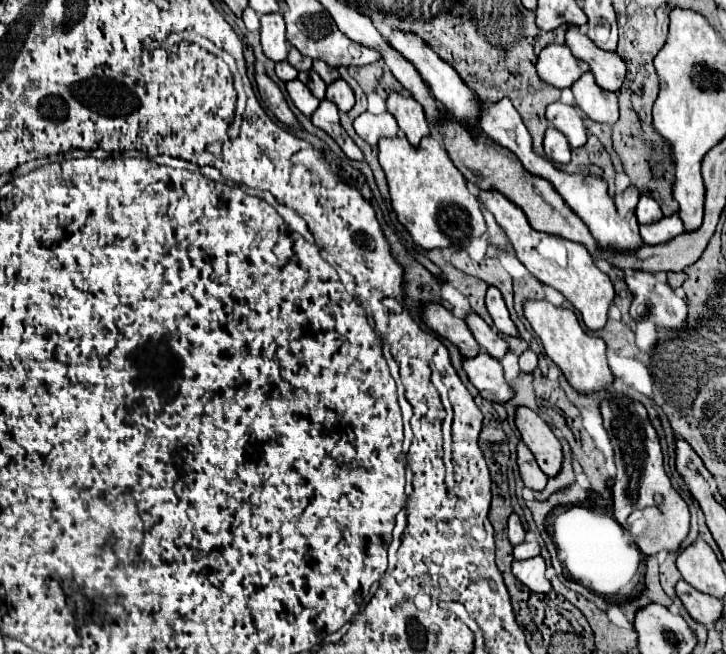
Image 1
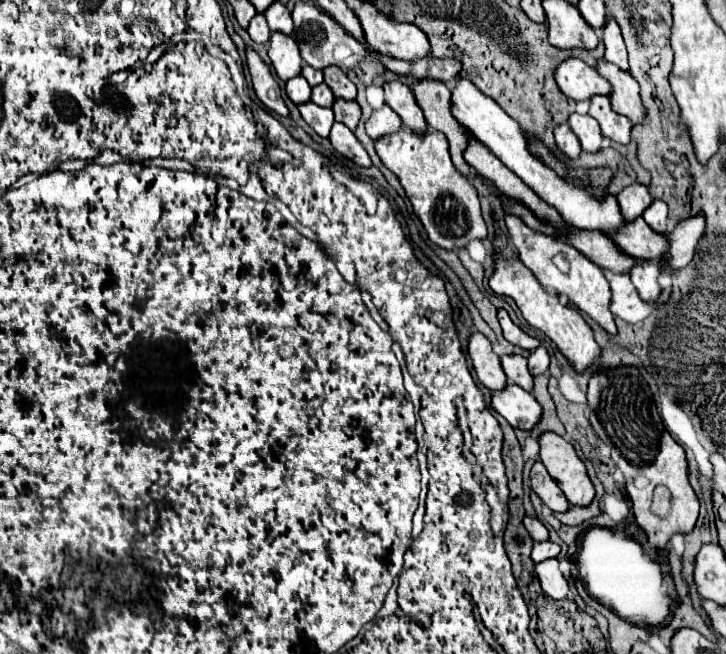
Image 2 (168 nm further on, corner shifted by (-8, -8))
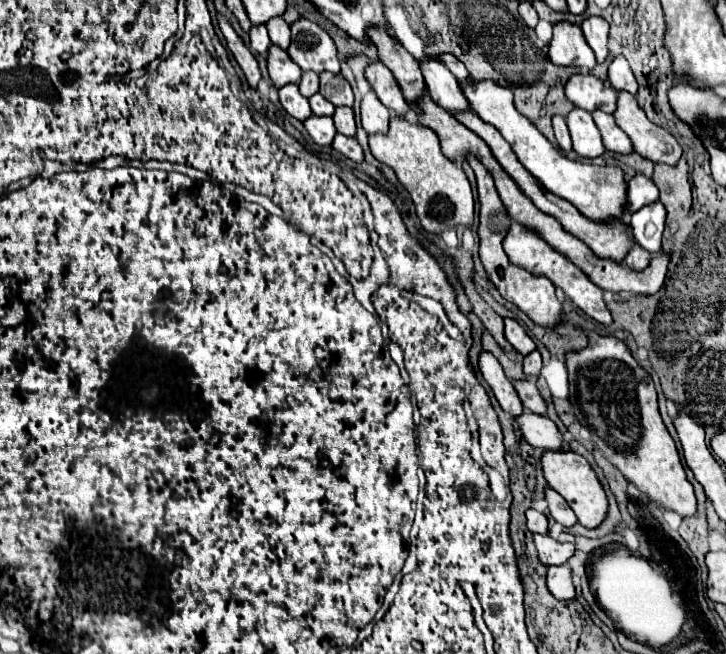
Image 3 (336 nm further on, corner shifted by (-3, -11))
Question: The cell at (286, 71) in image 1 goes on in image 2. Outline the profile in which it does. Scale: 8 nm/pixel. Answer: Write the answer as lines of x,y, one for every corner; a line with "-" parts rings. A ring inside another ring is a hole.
303,75
293,77
291,81
287,81
285,91
287,91
289,99
291,99
295,105
305,103
305,101
309,101
309,97
311,97
311,85
307,83
307,79
305,79

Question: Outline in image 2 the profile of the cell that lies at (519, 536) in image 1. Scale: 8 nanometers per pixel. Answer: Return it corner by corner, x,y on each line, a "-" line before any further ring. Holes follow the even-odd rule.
525,517
523,519
523,525
525,525
525,529
529,531
529,535
531,535
531,539
533,541
547,541
549,539
549,533
547,533
547,527
537,519
537,517

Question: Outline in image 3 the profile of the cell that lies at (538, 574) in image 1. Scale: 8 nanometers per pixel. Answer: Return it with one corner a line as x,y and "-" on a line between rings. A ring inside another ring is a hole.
550,566
548,568
548,588
560,600
576,598
572,584
572,570
568,566

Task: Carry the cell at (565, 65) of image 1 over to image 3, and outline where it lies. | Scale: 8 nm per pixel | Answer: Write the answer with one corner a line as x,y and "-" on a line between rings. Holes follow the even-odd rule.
576,74
566,82
566,96
582,110
602,110
606,114
616,112
618,94
612,86
598,80
592,74

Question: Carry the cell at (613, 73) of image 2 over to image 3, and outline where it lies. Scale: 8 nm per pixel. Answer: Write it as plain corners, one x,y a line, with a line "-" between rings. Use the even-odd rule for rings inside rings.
618,92
618,108
614,112
616,124
628,134
634,144
634,152
654,164
678,164
682,156
682,146
676,138
650,122
644,110
638,106
636,98
628,92

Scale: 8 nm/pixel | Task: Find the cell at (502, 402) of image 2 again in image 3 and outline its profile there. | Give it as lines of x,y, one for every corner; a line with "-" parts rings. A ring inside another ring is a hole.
524,412
520,418
516,418
524,440
534,446
534,448
542,448
542,450
572,450
570,444
562,442
562,434
556,428
556,424
546,418
546,416
538,416
532,412

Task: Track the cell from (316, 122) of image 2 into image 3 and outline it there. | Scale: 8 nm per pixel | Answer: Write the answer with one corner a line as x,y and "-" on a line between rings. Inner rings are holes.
310,116
308,120
304,120
304,126
308,130
308,134
312,136
312,140
318,146
330,146
334,136
336,136
336,128
332,118
320,118
320,116

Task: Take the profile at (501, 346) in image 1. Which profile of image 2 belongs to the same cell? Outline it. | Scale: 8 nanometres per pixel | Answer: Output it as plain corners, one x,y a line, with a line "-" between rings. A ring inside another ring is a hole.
501,355
501,367
507,375
507,381
523,387
525,391
531,391
533,377
527,371
527,359
523,355

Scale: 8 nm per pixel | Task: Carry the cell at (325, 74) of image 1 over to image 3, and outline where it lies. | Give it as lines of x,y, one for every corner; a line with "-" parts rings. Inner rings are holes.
322,72
320,74
320,94
330,100
334,106
352,106
354,96
350,84
344,80
342,74

